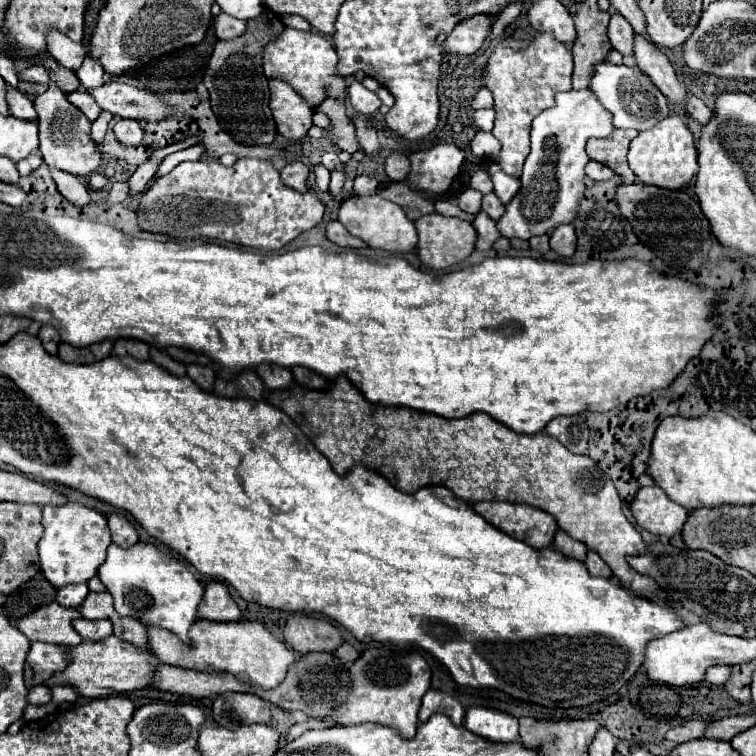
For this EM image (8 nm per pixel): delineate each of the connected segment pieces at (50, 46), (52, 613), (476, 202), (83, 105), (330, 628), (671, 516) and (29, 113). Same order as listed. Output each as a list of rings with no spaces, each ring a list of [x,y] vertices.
[[[59,30],[47,32],[47,52],[69,70],[77,70],[85,58],[85,46],[69,40],[69,36]]]
[[[51,602],[27,616],[15,620],[15,626],[31,640],[51,642],[61,646],[77,646],[81,644],[81,636],[75,632],[71,622],[79,618],[81,612],[77,608],[63,608],[57,602]]]
[[[465,190],[461,196],[459,196],[459,200],[457,200],[457,204],[459,204],[459,208],[463,210],[463,212],[469,212],[469,214],[477,214],[479,210],[481,210],[481,198],[483,198],[483,194],[481,192],[477,192],[477,190]]]
[[[75,90],[75,92],[71,92],[67,98],[69,98],[69,102],[75,104],[91,122],[101,114],[101,108],[97,106],[97,102],[95,102],[93,96],[91,96],[89,92],[85,92],[85,90]]]
[[[291,616],[283,628],[285,642],[295,648],[299,654],[307,652],[335,652],[341,644],[341,632],[327,620]]]
[[[659,486],[641,488],[631,502],[631,512],[641,528],[667,538],[681,532],[689,514],[683,506],[669,500]]]
[[[7,86],[7,104],[9,104],[9,112],[21,120],[35,120],[37,112],[33,108],[33,100],[23,94],[19,88]]]

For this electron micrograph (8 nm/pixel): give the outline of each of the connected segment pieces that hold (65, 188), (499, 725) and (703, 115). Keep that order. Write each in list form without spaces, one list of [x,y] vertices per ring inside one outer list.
[[[53,170],[53,180],[55,180],[59,192],[69,202],[73,202],[75,206],[89,204],[89,190],[87,190],[87,186],[77,176],[67,174],[67,172],[61,172],[61,170]]]
[[[471,706],[465,714],[465,728],[491,742],[519,742],[517,718],[485,706]]]
[[[695,96],[687,98],[685,110],[687,110],[687,114],[693,116],[701,126],[705,126],[705,124],[711,120],[711,116],[713,116],[713,112],[703,104],[703,100],[699,100],[699,98],[695,98]]]

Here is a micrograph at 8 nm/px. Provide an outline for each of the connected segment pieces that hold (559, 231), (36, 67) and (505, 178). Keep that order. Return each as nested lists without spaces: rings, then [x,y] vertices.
[[[571,224],[557,226],[555,232],[551,234],[551,250],[563,258],[573,256],[575,244],[577,244],[577,236],[575,236],[575,228]]]
[[[33,64],[27,70],[19,72],[19,78],[29,80],[29,82],[39,82],[39,84],[49,84],[49,76],[41,64]]]
[[[497,172],[493,174],[493,184],[495,184],[495,194],[499,196],[499,200],[503,204],[509,204],[509,200],[513,200],[513,196],[519,192],[521,182],[515,176],[509,176],[505,172]]]

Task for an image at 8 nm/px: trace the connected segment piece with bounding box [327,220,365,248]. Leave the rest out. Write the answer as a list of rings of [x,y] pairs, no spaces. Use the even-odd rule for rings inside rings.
[[[331,220],[327,224],[327,238],[331,242],[335,242],[337,246],[343,246],[343,248],[365,248],[365,242],[361,238],[357,238],[357,236],[351,236],[345,230],[345,226],[341,222],[337,222],[337,220]]]

